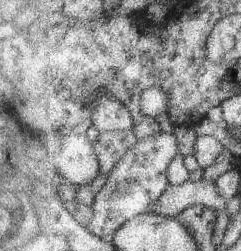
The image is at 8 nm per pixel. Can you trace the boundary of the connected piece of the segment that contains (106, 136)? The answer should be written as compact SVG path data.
M133 129L100 133L94 145L102 164L101 174L109 176L123 157L138 143L137 140L139 138L135 136Z

